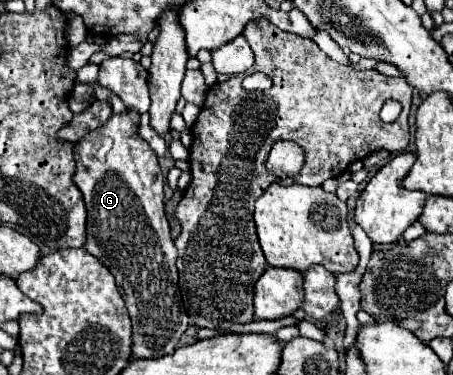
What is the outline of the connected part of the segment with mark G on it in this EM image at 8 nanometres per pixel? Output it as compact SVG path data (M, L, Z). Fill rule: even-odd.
M127 109L125 113L113 113L107 125L93 129L75 143L75 175L73 183L79 187L87 207L87 241L85 249L97 257L113 275L123 293L123 301L133 325L131 359L155 359L169 355L177 349L181 335L189 325L189 317L183 309L177 285L177 249L169 235L169 223L163 209L163 175L157 163L155 151L139 135L139 113Z

